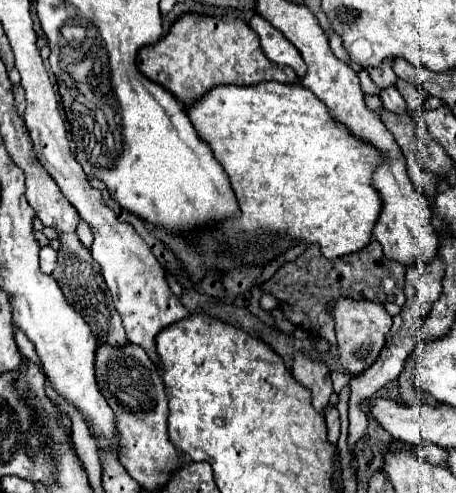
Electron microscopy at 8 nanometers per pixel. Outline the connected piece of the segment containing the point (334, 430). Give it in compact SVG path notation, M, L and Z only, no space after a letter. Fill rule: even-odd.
M334 405L326 407L326 423L328 423L328 441L336 447L338 437L340 437L340 421L338 421L338 411Z

